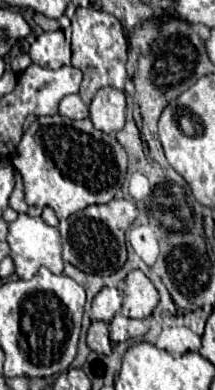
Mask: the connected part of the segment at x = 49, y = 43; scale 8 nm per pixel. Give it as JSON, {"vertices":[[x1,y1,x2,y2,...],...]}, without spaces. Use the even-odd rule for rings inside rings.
{"vertices":[[61,30,57,32,43,32,35,38,31,44,29,56,33,64,45,66,45,68,61,68,71,62,71,50,65,42,65,34]]}

